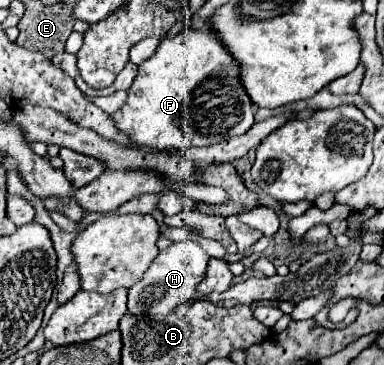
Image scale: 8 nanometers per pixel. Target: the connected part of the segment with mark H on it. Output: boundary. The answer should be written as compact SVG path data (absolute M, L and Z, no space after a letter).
M190 240L176 242L162 250L144 272L142 280L128 290L128 314L170 314L178 304L188 302L204 278L208 260L208 254Z

